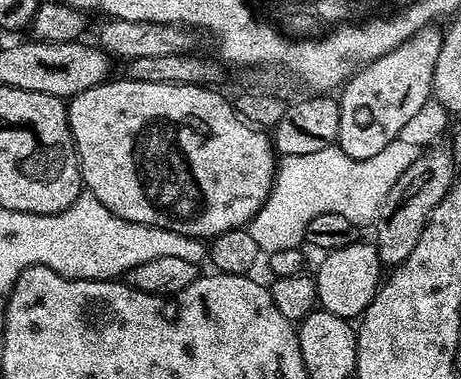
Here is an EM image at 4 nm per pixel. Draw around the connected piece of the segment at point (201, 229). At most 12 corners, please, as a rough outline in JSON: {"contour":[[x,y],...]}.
{"contour":[[217,89],[69,99],[85,189],[211,240],[249,224],[271,135]]}

